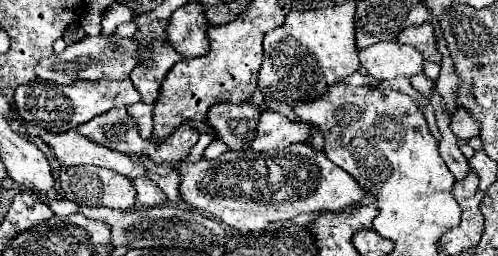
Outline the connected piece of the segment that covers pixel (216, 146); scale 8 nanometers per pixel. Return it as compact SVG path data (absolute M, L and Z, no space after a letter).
M218 137L218 139L214 139L214 141L206 147L204 157L208 157L208 159L216 159L216 157L220 157L224 151L228 151L228 145Z

